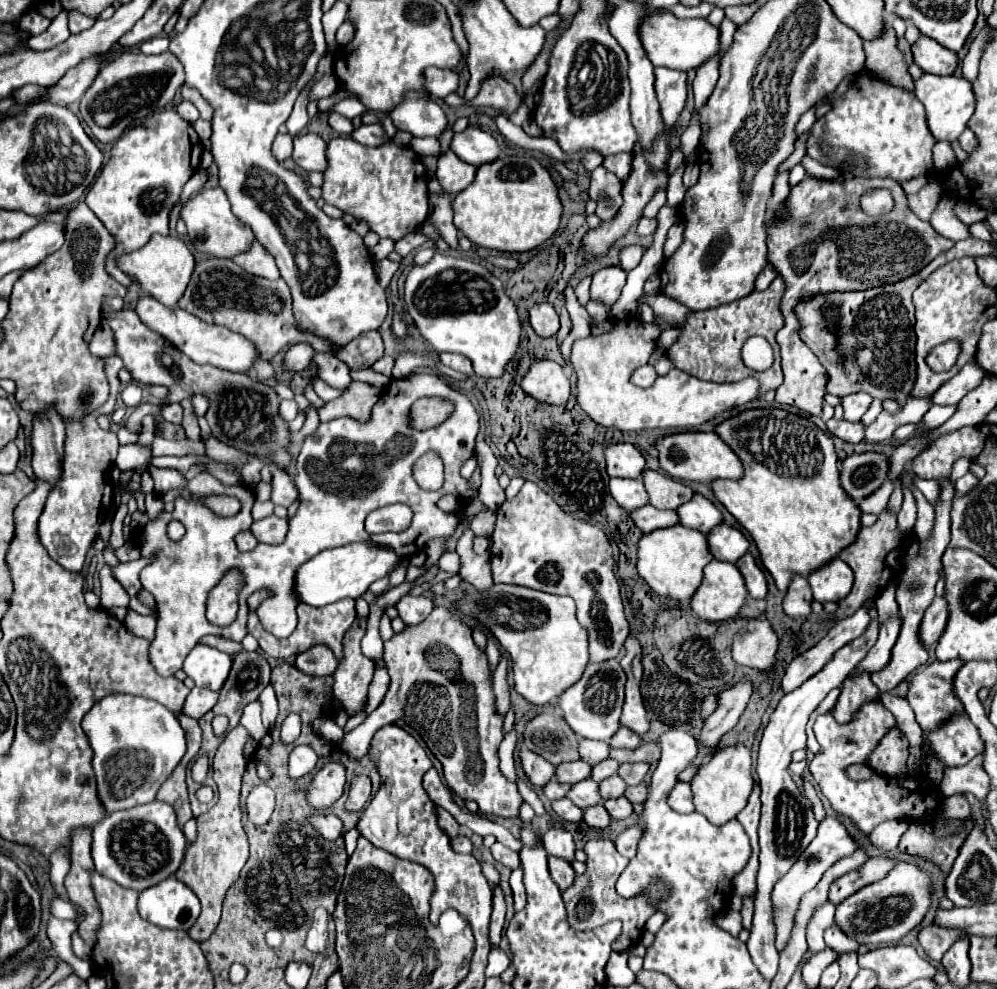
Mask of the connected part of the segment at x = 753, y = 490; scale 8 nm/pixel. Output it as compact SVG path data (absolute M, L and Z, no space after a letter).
M776 408L746 410L734 420L722 422L716 432L732 450L736 450L736 454L740 454L746 472L742 480L714 480L712 490L716 498L726 506L726 510L750 532L760 550L762 564L772 574L780 592L788 590L796 574L812 574L856 540L862 512L840 484L838 456L832 440L814 422L798 414L790 416L790 412Z

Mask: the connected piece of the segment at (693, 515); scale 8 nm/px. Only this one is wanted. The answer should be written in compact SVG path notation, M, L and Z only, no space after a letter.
M698 494L688 504L682 504L676 512L680 516L682 526L700 530L704 534L708 534L712 528L722 524L720 510L708 498L698 496Z

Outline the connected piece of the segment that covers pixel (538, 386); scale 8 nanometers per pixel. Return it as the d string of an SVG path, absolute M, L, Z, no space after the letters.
M554 360L534 362L520 382L522 390L546 404L564 404L570 398L570 382L564 368Z

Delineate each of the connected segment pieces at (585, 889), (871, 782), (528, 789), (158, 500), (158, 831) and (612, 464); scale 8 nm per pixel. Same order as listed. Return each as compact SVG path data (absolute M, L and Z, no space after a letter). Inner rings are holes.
M594 838L594 840L588 840L584 844L584 852L586 852L586 872L576 876L574 878L574 884L562 894L564 898L564 904L566 904L566 910L568 910L568 924L574 928L574 930L594 930L598 926L604 926L612 920L620 920L622 922L622 928L624 924L630 926L630 932L622 932L622 936L618 936L614 942L612 942L612 948L616 952L624 952L628 948L634 948L642 934L644 934L644 926L646 926L646 920L656 912L656 902L660 900L658 896L658 890L668 890L668 888L662 888L656 886L656 884L648 884L648 888L640 894L640 896L634 896L634 898L622 898L618 892L616 892L616 880L618 876L624 872L624 868L628 866L628 858L624 858L618 850L616 850L616 844L612 840L602 840L602 838Z
M880 700L864 702L858 708L858 712L852 716L852 720L846 724L838 724L830 714L818 716L814 722L814 734L816 734L818 744L822 746L822 752L816 754L808 766L812 778L818 782L832 810L848 818L850 822L854 822L856 828L862 830L864 834L870 834L878 824L886 820L910 820L910 822L932 824L934 834L938 838L958 834L962 830L962 822L938 816L940 788L924 772L916 772L910 776L908 774L906 776L884 776L884 774L874 772L872 778L868 780L850 780L846 776L846 768L852 766L852 762L870 766L868 764L870 754L876 750L884 732L890 732L892 728L896 728L896 720L884 708ZM924 798L926 798L926 806L924 806Z
M516 778L516 784L518 784L518 790L520 790L520 794L522 794L522 798L536 810L536 814L540 816L540 814L544 814L544 806L540 804L540 798L538 798L538 794L534 792L534 788L532 788L532 784L530 782L526 782L526 780L522 780L522 778Z
M150 492L146 494L146 514L154 520L158 514L164 512L164 502L162 496L158 492Z
M158 800L132 810L108 814L100 824L96 824L96 828L92 828L92 838L96 870L124 888L134 888L138 892L174 876L186 850L186 836L176 824L174 808Z
M612 444L606 452L606 466L608 476L640 478L646 468L646 460L632 444Z

